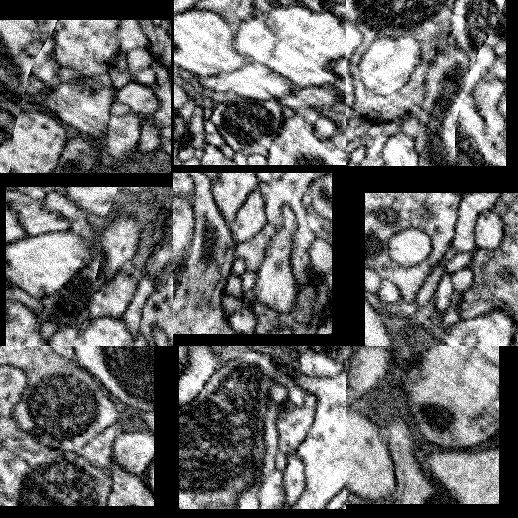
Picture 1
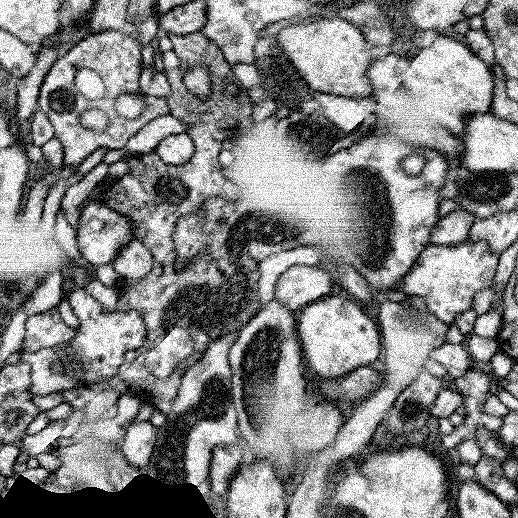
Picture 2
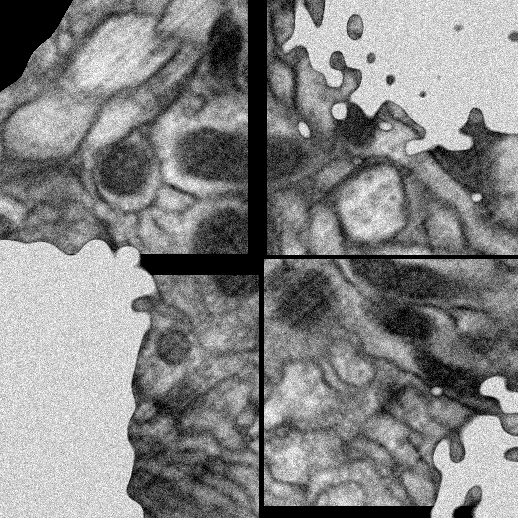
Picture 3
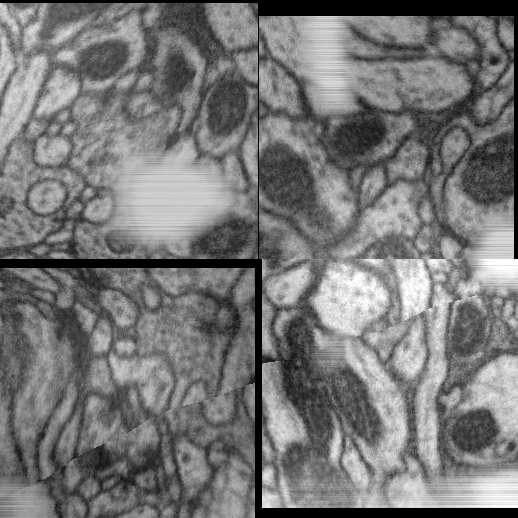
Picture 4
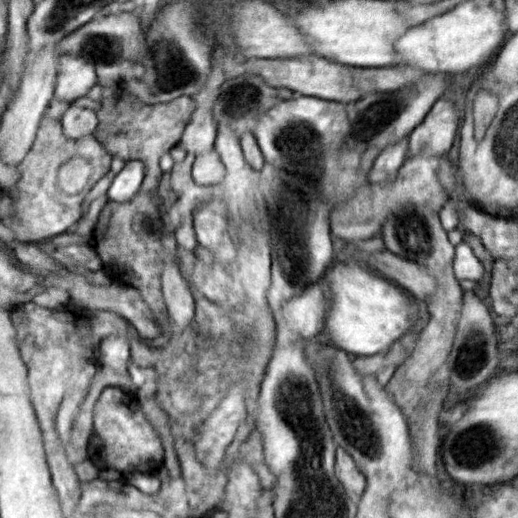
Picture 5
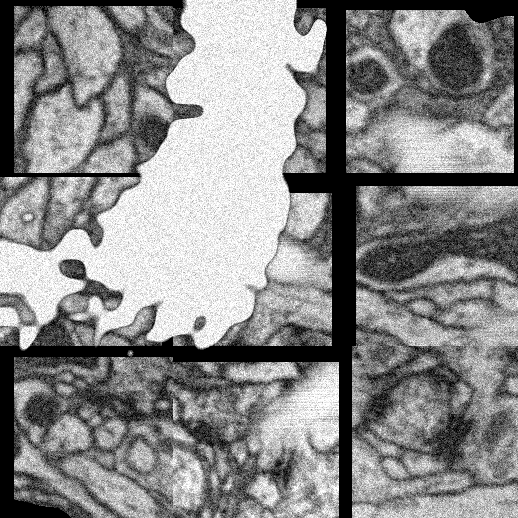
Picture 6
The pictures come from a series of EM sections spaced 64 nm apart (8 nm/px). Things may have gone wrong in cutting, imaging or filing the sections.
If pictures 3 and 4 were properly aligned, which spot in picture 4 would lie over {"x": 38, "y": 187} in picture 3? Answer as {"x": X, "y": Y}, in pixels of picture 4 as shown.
{"x": 177, "y": 52}

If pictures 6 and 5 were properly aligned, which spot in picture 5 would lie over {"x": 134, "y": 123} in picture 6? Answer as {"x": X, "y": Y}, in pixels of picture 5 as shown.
{"x": 386, "y": 96}

